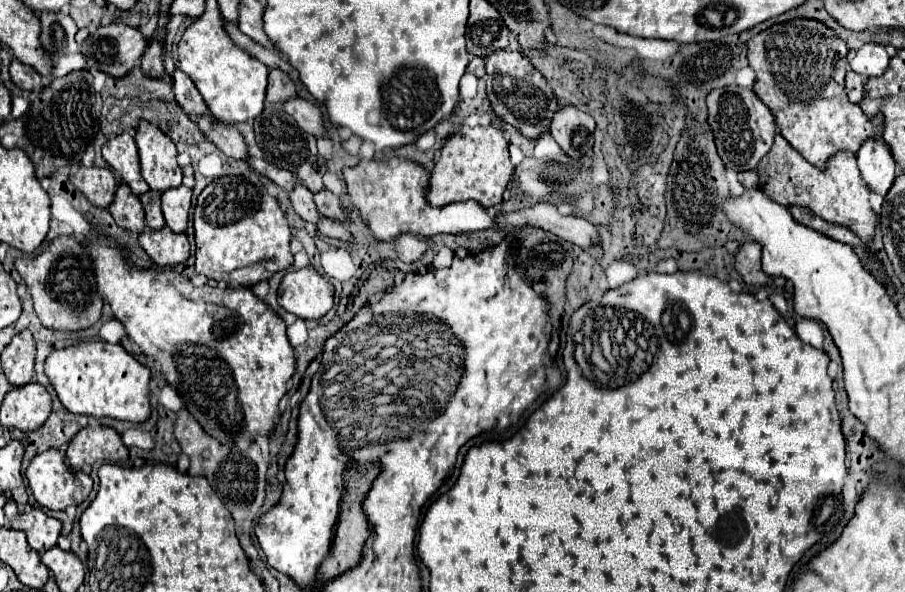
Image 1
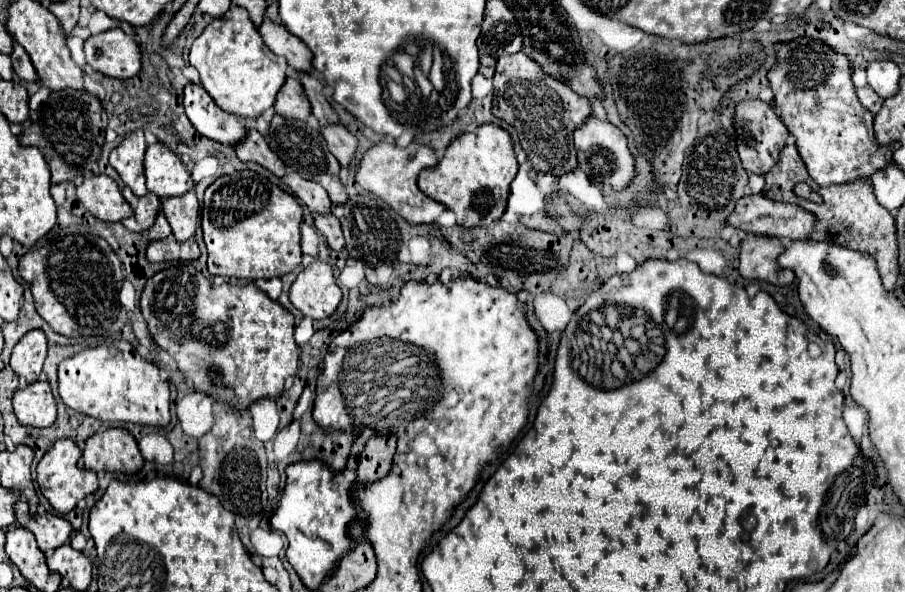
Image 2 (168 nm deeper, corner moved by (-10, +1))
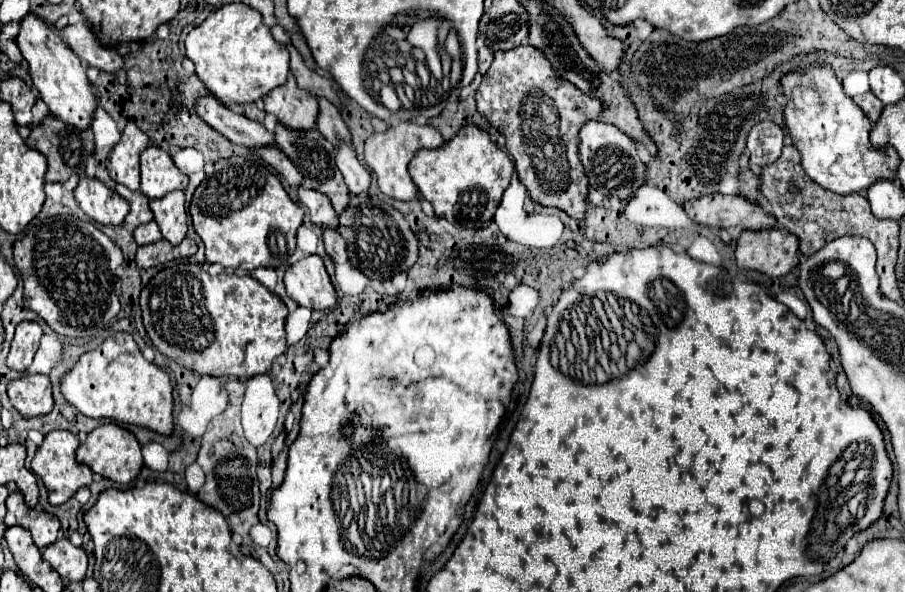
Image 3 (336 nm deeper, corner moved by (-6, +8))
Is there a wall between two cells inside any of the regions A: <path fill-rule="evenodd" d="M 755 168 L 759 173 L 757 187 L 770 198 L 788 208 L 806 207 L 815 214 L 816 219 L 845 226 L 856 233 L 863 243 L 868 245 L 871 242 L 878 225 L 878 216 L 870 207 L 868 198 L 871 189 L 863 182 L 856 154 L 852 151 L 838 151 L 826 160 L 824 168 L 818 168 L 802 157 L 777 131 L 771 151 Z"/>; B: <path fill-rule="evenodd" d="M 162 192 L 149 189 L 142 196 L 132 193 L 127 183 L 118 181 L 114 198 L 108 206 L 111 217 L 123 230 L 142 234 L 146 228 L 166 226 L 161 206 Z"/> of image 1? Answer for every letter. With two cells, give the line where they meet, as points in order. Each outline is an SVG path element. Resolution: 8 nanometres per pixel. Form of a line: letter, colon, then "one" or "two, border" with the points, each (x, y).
A: one
B: two, border (139, 196), (144, 212), (147, 227)

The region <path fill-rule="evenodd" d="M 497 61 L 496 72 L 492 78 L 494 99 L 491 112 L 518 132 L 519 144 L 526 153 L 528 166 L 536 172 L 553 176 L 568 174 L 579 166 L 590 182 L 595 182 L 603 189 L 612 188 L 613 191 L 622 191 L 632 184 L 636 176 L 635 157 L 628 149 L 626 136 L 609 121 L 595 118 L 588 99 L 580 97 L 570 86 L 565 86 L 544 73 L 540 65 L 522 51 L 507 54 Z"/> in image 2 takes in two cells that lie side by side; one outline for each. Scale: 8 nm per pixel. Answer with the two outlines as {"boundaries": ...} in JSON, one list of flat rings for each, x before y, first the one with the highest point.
{"boundaries":[[[524,52,498,58,494,83,492,115,508,122,518,132,519,144,527,156,527,164,534,171,562,176,578,168,573,132,593,116,588,99,580,97,570,86,544,73,533,58]],[[591,116,573,132,573,141,579,167,590,182,595,182,603,189,612,188,613,191,622,191,632,184,636,176,635,157,628,149,626,136,614,124]]]}

